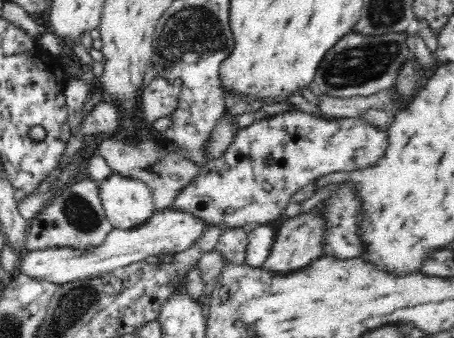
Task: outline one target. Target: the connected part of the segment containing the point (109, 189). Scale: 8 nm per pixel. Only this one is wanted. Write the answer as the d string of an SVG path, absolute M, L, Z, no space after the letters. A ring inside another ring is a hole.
M111 173L99 182L99 193L108 220L115 228L132 230L151 221L158 210L149 188L136 179Z

